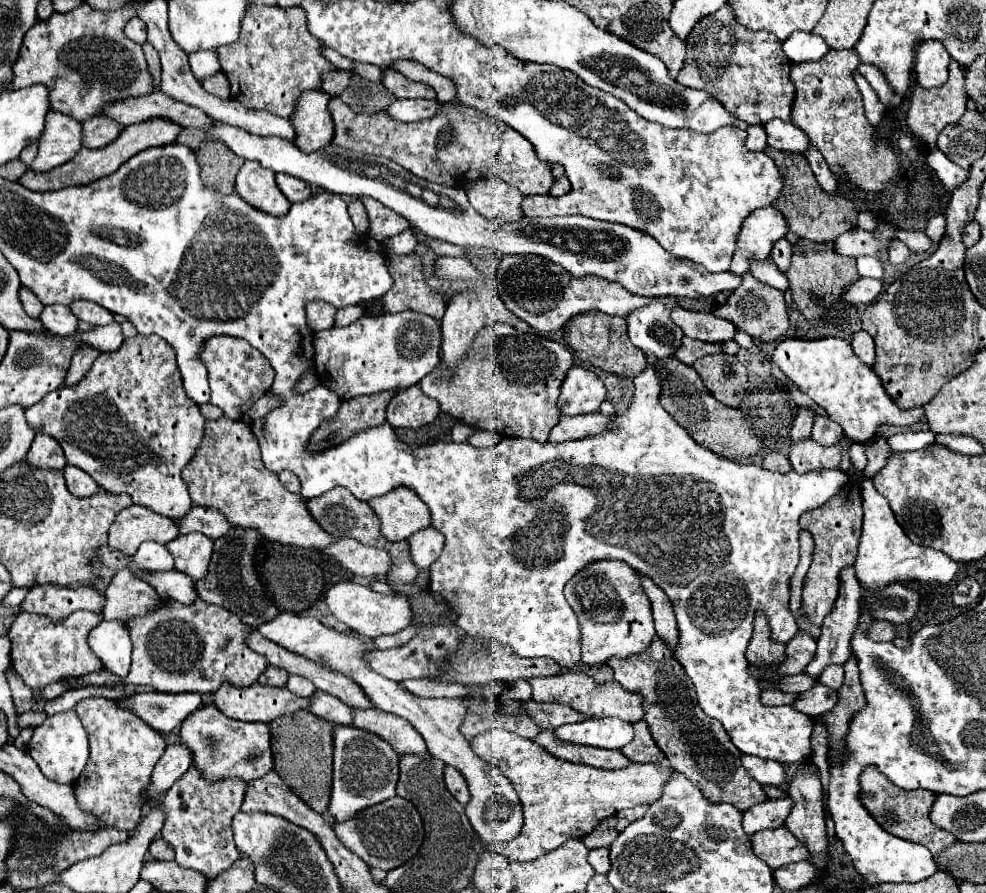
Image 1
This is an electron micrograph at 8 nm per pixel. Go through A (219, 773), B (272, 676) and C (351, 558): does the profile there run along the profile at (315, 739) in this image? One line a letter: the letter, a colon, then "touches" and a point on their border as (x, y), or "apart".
A: touches (270, 745)
B: apart
C: apart

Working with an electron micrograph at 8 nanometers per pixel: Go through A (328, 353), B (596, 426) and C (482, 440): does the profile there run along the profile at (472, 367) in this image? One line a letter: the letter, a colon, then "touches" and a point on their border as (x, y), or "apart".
A: touches (420, 379)
B: touches (551, 428)
C: touches (490, 430)

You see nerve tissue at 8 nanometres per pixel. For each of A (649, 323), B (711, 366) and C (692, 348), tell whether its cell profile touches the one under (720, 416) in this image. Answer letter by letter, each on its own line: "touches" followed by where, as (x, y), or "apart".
A: touches (664, 359)
B: touches (710, 392)
C: touches (683, 362)

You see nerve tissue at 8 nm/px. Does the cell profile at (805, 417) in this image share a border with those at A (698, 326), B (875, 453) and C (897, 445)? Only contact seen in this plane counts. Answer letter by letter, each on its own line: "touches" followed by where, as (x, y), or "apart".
A: apart
B: apart
C: apart

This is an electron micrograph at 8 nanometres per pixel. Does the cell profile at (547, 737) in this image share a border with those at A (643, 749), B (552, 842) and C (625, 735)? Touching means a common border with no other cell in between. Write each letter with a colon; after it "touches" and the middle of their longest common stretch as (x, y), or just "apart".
A: touches (626, 756)
B: touches (577, 762)
C: touches (584, 744)

